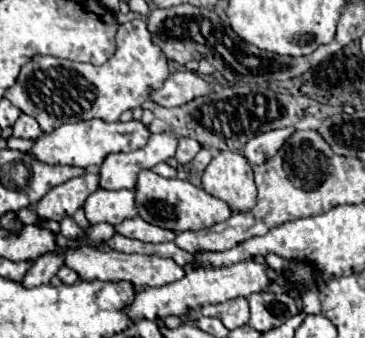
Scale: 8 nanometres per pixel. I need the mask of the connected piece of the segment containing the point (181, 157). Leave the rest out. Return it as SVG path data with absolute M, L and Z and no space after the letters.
M179 138L179 148L177 148L177 154L175 154L175 160L179 164L187 164L189 160L195 158L195 154L201 150L201 144L193 138Z

